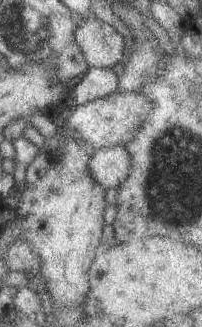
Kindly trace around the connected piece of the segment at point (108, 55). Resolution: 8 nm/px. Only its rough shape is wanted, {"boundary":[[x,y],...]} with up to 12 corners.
{"boundary":[[99,18],[74,31],[90,68],[123,65],[125,39]]}

